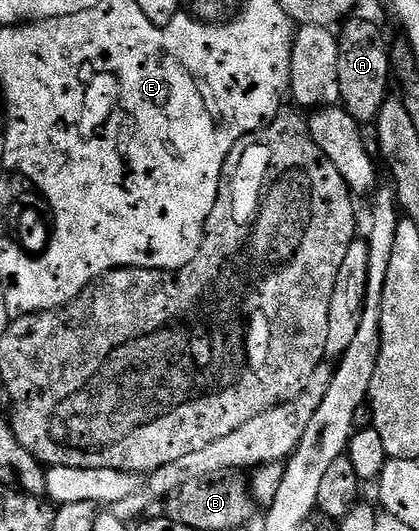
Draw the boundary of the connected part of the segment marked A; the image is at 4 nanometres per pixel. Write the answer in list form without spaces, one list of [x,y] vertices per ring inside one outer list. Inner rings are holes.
[[[352,16],[339,27],[338,84],[340,102],[357,124],[375,123],[376,114],[385,98],[389,97],[388,78],[392,74],[392,59],[389,43],[384,43],[384,34],[372,22]]]

